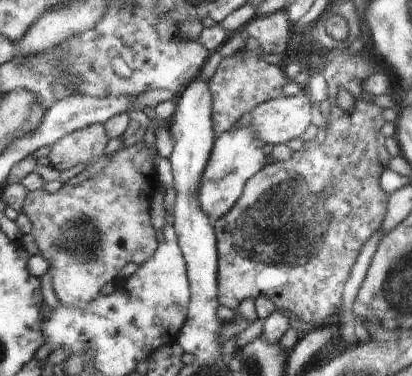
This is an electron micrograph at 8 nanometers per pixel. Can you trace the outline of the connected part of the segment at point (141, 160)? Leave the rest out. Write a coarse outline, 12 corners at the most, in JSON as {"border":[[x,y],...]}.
{"border":[[103,124],[50,166],[85,165],[22,213],[62,305],[85,309],[157,250],[156,147],[105,155]]}

